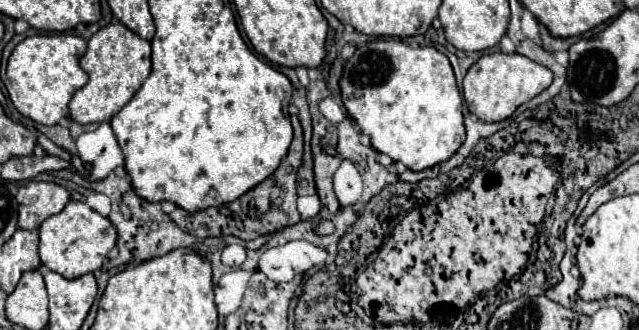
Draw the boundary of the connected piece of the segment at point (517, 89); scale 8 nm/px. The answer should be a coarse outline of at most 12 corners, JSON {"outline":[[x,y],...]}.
{"outline":[[487,53],[463,97],[481,121],[511,117],[553,81],[519,53]]}

